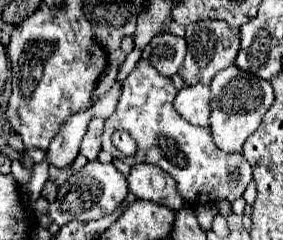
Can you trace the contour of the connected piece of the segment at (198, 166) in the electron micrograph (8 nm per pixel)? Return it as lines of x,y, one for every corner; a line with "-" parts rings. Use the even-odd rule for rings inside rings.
140,60
130,76
122,84
122,94
114,114
106,120
106,128
102,134
102,150
110,152
114,158
120,158
124,164
154,164
160,166
166,174
170,174
176,182
176,188
186,204
214,204
218,200
236,200
244,194
248,182
252,180
252,166
240,152
224,152
216,148
212,142
208,128
198,128
188,124
172,106
176,96
176,88
170,78
158,74
148,62
-
114,130
128,130
132,138
138,142
138,150
134,156
120,154
112,142
110,134
-
236,170
240,174
240,182
230,182
230,172

